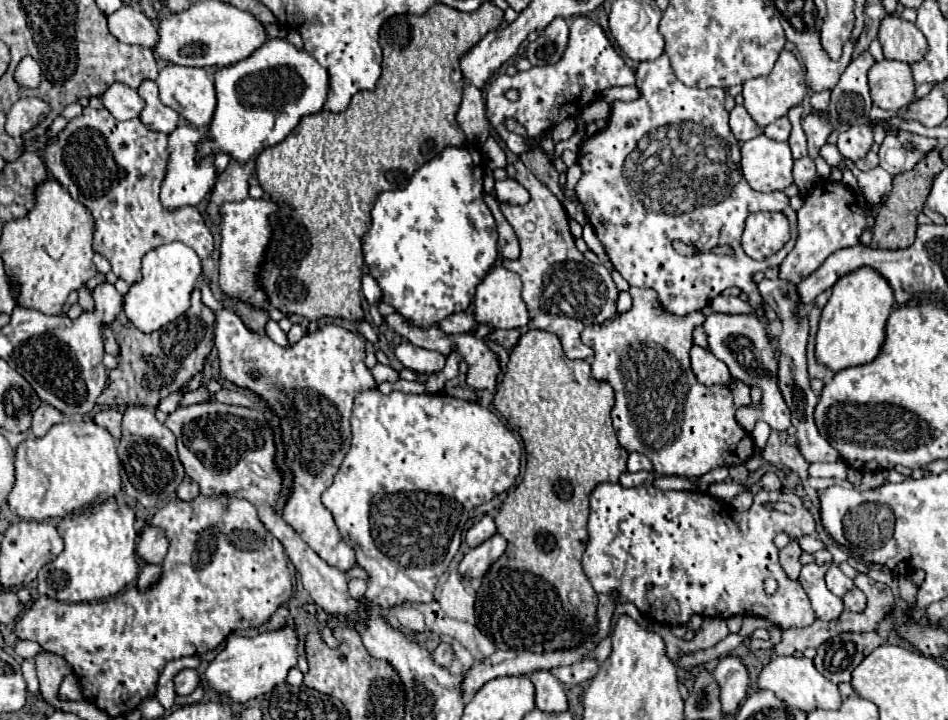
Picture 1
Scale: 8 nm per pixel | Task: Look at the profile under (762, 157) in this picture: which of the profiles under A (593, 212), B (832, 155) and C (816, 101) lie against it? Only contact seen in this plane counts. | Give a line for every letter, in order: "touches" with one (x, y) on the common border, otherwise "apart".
A: touches (746, 179)
B: apart
C: apart

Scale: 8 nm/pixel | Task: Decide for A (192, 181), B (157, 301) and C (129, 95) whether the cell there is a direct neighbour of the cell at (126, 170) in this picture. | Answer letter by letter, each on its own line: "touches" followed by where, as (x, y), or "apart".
A: touches (164, 178)
B: touches (160, 246)
C: touches (117, 118)

